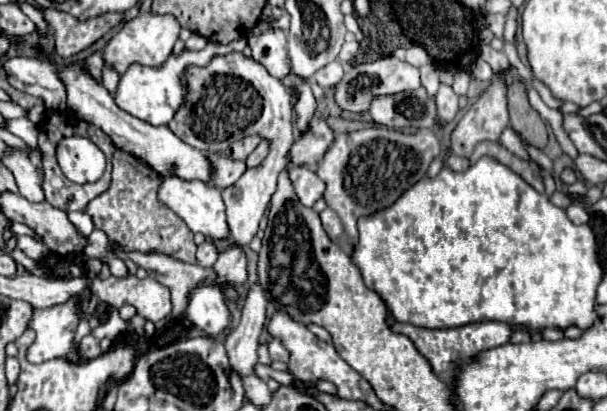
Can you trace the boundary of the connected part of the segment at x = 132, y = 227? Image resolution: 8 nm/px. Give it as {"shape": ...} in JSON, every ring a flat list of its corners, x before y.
{"shape":[[116,150,112,156,112,184,86,206,86,212,92,216,94,226,108,234,110,242,116,242,126,250,162,252,182,262,196,264,198,246,194,242,194,234,190,228,186,228,186,222,180,220,178,214,174,214,170,208,166,208,166,204,158,200,158,186,158,172,154,172,148,164,142,164,142,160,136,156]]}

